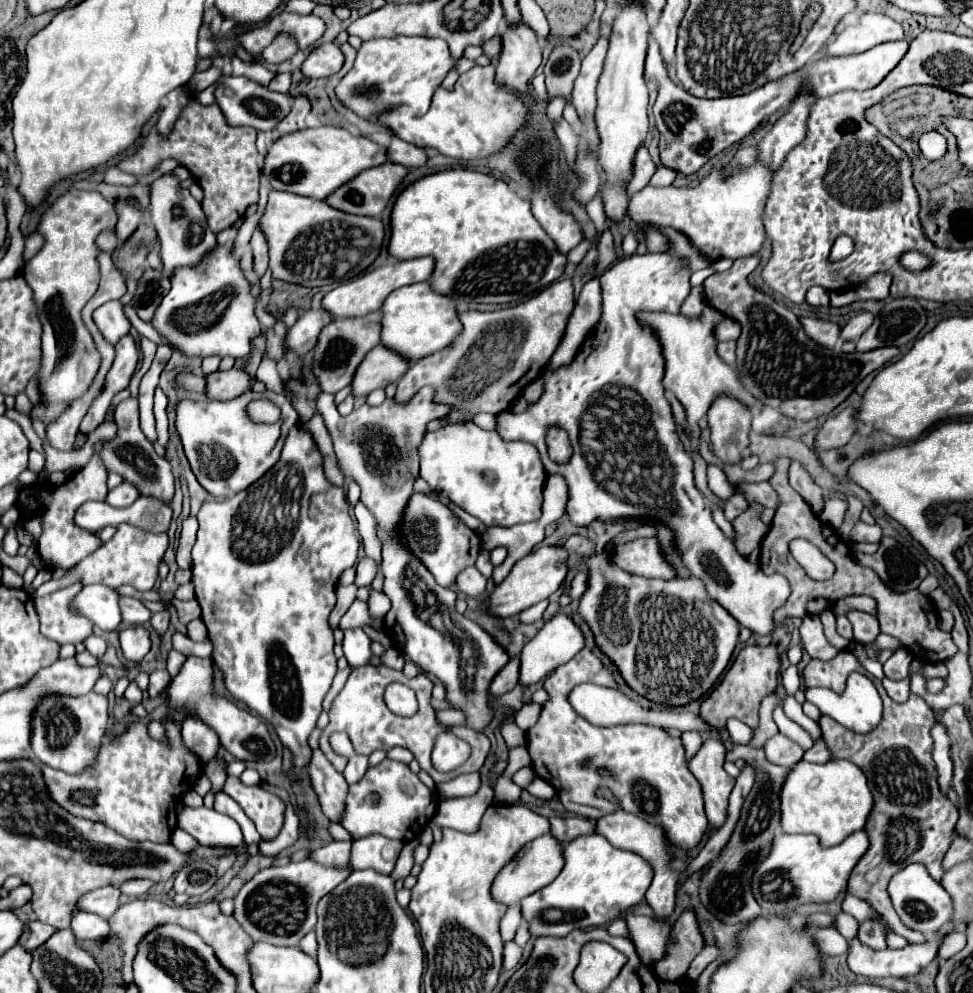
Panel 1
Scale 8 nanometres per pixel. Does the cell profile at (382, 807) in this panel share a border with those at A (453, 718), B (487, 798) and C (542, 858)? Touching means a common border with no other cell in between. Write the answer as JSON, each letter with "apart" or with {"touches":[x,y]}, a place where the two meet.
{"A":"apart","B":{"touches":[436,809]},"C":"apart"}

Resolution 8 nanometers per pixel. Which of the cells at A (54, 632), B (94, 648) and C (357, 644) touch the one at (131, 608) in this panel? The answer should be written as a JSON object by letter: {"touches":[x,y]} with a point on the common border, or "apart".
{"A":"apart","B":"apart","C":"apart"}

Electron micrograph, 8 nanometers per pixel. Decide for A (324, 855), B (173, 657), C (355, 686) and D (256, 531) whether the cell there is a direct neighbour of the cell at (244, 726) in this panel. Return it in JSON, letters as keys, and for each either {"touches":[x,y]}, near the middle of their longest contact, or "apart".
{"A":"apart","B":{"touches":[180,668]},"C":"apart","D":{"touches":[256,714]}}

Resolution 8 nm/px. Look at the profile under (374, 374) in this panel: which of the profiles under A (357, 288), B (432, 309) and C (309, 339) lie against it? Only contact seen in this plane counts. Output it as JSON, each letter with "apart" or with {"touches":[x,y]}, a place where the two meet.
{"A":"apart","B":{"touches":[396,351]},"C":"apart"}

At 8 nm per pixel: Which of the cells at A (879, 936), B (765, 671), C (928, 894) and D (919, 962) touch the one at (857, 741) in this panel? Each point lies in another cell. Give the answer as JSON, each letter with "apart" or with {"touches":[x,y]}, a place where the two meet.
{"A":{"touches":[884,921]},"B":"apart","C":{"touches":[890,897]},"D":{"touches":[919,942]}}

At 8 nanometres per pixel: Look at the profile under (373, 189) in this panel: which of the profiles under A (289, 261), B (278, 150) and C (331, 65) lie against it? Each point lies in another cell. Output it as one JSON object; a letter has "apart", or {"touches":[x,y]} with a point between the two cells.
{"A":{"touches":[349,212]},"B":{"touches":[353,178]},"C":"apart"}

